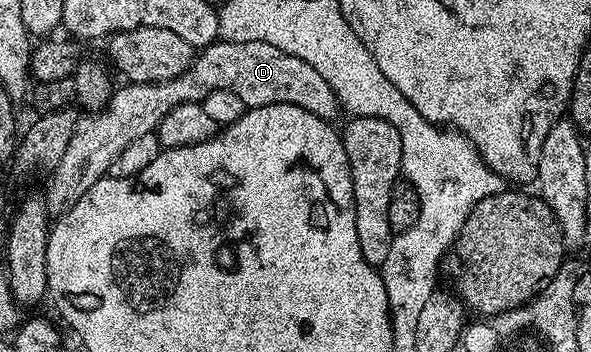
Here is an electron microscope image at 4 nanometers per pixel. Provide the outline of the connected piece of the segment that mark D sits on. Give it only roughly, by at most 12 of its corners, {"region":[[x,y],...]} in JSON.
{"region":[[219,40],[189,70],[127,82],[80,115],[45,191],[62,214],[175,106],[233,90],[247,108],[339,99],[269,42]]}

